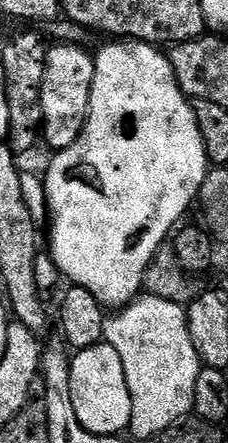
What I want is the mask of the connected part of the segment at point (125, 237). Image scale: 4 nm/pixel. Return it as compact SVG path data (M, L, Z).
M121 39L119 42L108 42L100 53L98 51L95 53L94 59L96 65L94 66L90 106L88 107L88 121L84 123L84 129L78 142L74 142L74 146L63 148L61 152L55 153L51 157L53 160L52 165L48 168L48 173L43 173L42 176L45 196L48 199L50 225L52 224L50 255L54 258L61 277L65 281L72 280L68 282L75 287L90 290L90 294L94 294L94 298L98 298L98 302L103 304L105 309L122 310L141 295L144 287L144 275L150 262L156 257L156 252L159 248L165 247L166 241L173 235L174 229L181 223L181 221L179 222L180 216L186 215L188 207L191 204L193 207L197 203L200 187L204 185L204 179L210 171L210 161L204 149L202 134L198 130L198 122L194 118L194 110L189 97L185 96L183 90L178 86L172 64L159 47L145 44L139 40Z

